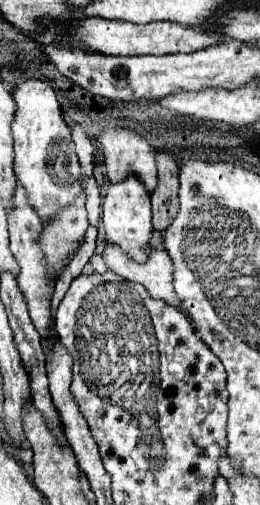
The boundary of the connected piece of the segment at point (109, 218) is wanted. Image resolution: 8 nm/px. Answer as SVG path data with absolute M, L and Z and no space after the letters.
M130 175L120 185L110 185L108 195L104 197L104 213L102 223L106 229L106 241L118 245L130 259L142 263L148 257L150 237L152 237L152 209L150 209L150 195L146 193L142 181Z

